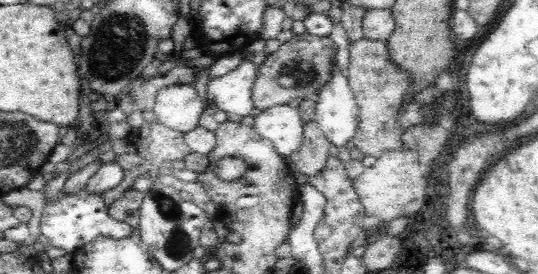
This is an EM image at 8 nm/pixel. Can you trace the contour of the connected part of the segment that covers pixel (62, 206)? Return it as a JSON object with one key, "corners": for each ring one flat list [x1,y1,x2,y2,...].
{"corners":[[80,189,66,194,64,192,55,202,45,204,40,218,41,234,48,239,48,245,75,252,98,236,111,237,119,240,128,237,132,228,108,214,108,204,101,194,92,194]]}

